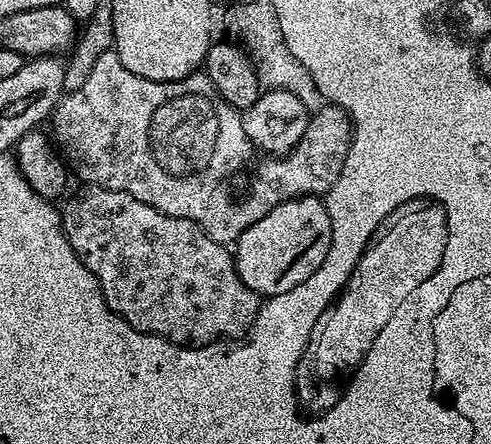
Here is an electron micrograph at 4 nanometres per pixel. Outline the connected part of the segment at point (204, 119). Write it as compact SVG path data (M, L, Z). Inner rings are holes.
M108 51L100 55L95 62L95 67L92 68L91 75L84 82L81 90L71 91L62 96L61 100L57 102L57 108L53 110L52 125L54 131L57 132L57 137L55 136L56 144L59 146L60 152L67 158L68 168L72 170L75 177L75 172L77 172L77 177L81 180L81 183L98 185L99 187L107 187L111 191L123 191L127 195L135 195L135 199L155 207L160 213L166 213L172 217L191 219L208 237L222 243L236 242L237 238L243 235L243 231L247 231L247 227L251 227L251 223L259 223L259 219L263 219L263 215L267 215L267 211L279 207L279 203L290 201L296 197L316 197L328 194L329 188L335 183L335 179L339 179L339 171L343 171L343 163L347 159L347 151L353 141L353 123L347 114L338 105L322 104L321 108L310 116L307 131L303 131L303 139L299 139L297 146L290 153L284 155L266 156L264 158L265 162L253 173L253 182L249 185L249 194L242 201L232 201L229 198L229 180L248 163L249 156L254 156L255 153L253 142L247 139L247 135L243 131L243 119L239 110L231 107L231 103L227 103L227 99L223 99L223 95L219 95L215 83L211 83L211 79L206 77L204 72L195 72L189 77L184 77L178 81L143 79L143 75L135 75L135 71L127 71L127 67L123 67L123 63L115 51Z

